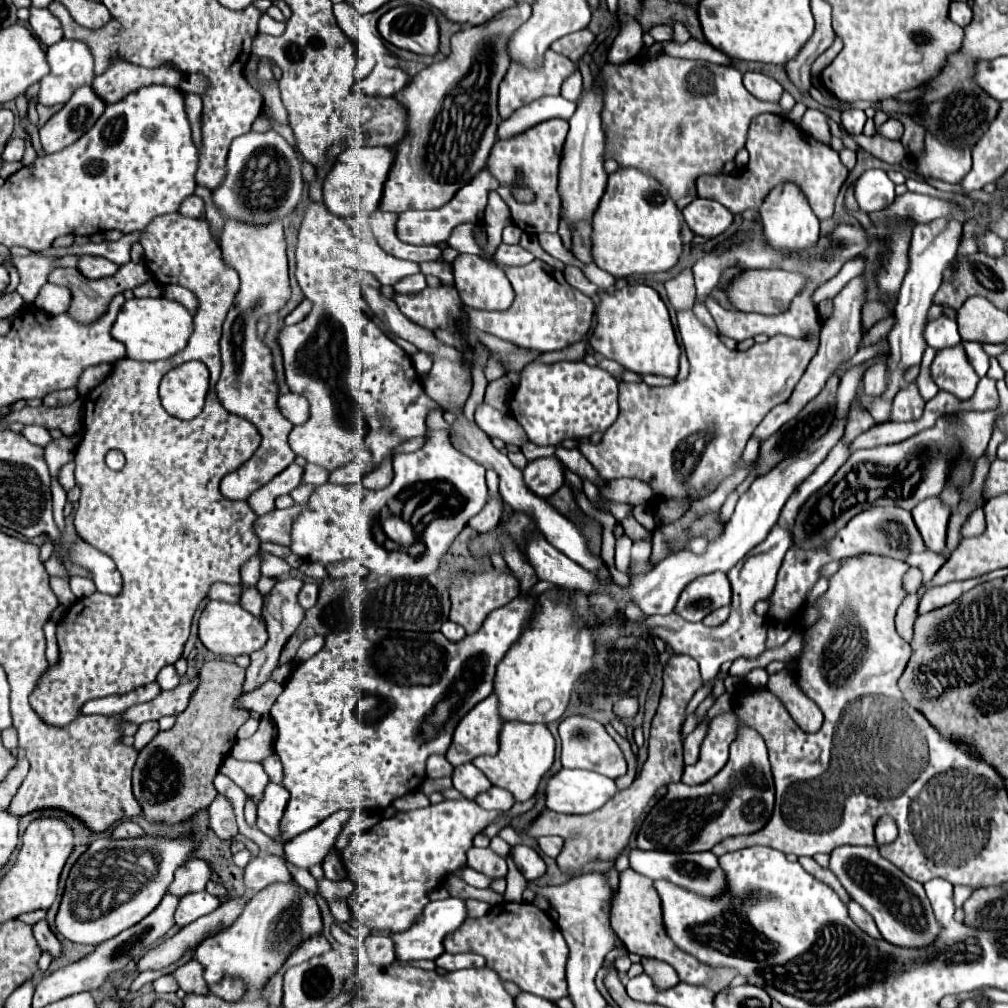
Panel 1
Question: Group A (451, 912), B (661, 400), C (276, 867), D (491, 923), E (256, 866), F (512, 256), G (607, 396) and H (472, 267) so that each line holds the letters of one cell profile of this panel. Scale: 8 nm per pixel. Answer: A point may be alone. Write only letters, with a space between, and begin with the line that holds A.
A
B
C E
D
F
G
H

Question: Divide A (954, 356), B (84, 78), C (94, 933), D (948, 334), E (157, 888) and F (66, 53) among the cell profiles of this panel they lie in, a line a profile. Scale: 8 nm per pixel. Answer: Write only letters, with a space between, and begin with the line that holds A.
A
B F
C E
D

